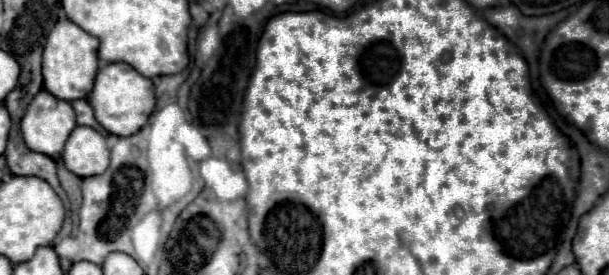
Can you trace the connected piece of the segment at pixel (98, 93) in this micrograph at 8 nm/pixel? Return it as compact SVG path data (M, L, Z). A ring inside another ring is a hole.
M115 62L115 64L105 64L99 68L95 76L95 86L89 94L89 104L95 112L97 122L115 136L131 136L137 130L141 130L151 112L155 110L155 94L153 94L153 84L149 78L141 76L137 70L133 70L129 64Z

